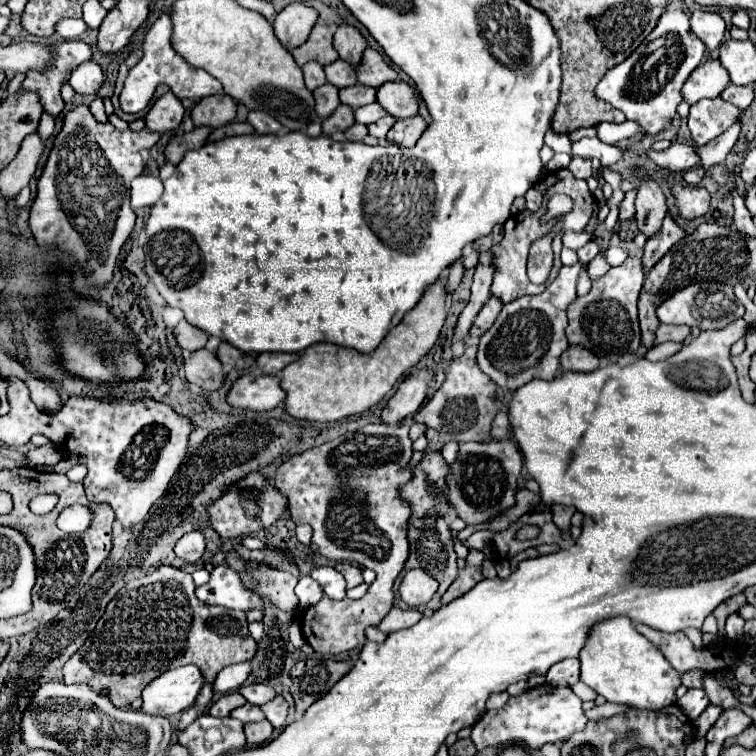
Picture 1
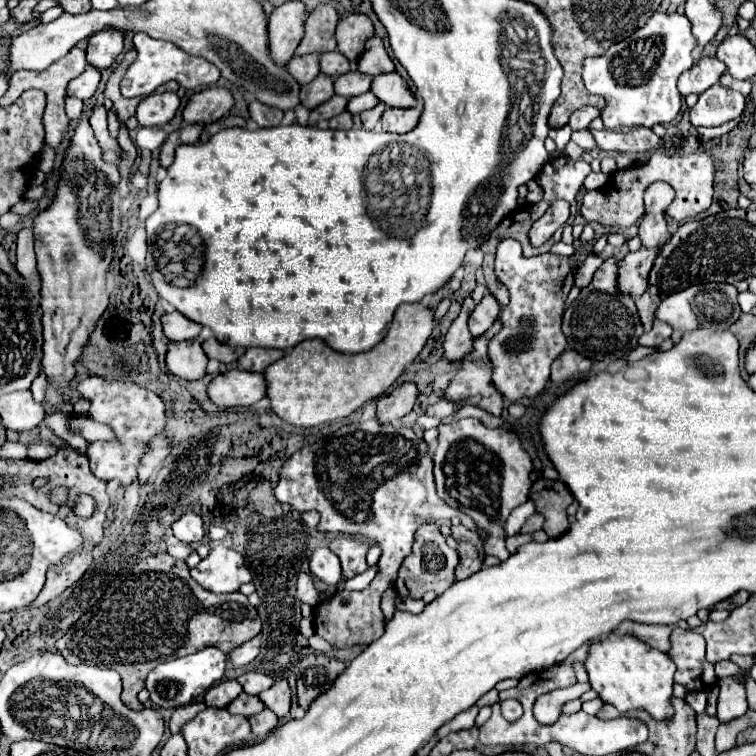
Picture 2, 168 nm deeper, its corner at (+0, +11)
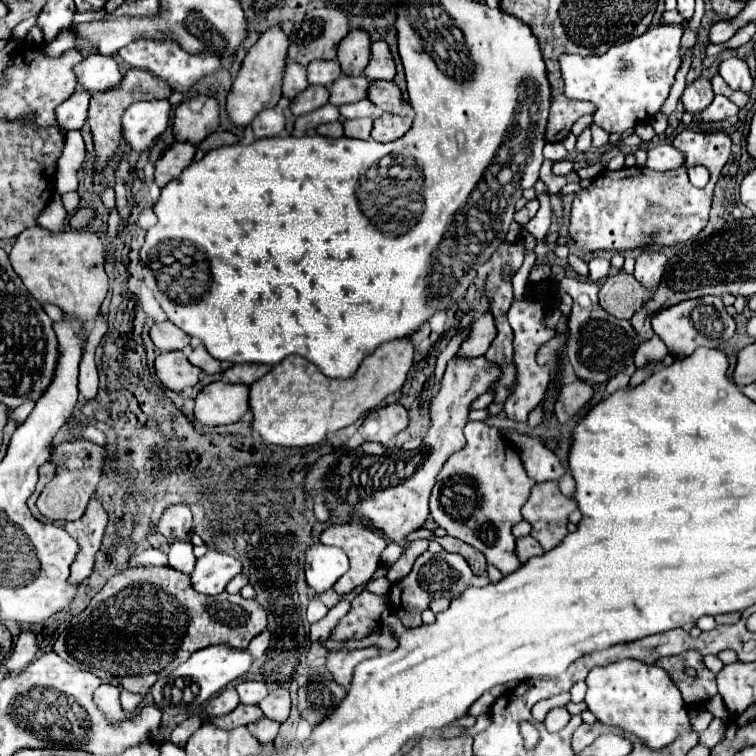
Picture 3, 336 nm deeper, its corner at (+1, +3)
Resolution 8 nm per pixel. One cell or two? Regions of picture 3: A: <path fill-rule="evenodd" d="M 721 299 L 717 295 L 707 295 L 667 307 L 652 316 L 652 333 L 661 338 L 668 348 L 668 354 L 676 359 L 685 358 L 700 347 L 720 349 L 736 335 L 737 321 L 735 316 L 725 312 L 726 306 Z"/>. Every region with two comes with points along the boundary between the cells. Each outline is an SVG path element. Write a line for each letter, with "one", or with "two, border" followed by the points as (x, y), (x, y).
A: one

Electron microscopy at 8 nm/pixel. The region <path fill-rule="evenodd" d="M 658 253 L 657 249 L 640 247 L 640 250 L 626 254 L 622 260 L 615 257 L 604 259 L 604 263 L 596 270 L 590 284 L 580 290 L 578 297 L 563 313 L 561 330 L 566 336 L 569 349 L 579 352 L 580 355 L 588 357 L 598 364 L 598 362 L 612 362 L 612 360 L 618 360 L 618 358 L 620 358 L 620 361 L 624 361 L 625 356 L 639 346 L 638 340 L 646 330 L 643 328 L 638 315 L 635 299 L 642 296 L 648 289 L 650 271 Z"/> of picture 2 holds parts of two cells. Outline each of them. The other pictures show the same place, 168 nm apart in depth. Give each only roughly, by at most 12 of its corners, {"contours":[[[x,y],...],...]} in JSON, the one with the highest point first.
{"contours":[[[640,247],[619,262],[616,288],[633,299],[649,286],[657,249]],[[604,259],[563,313],[568,348],[596,364],[646,331]]]}

